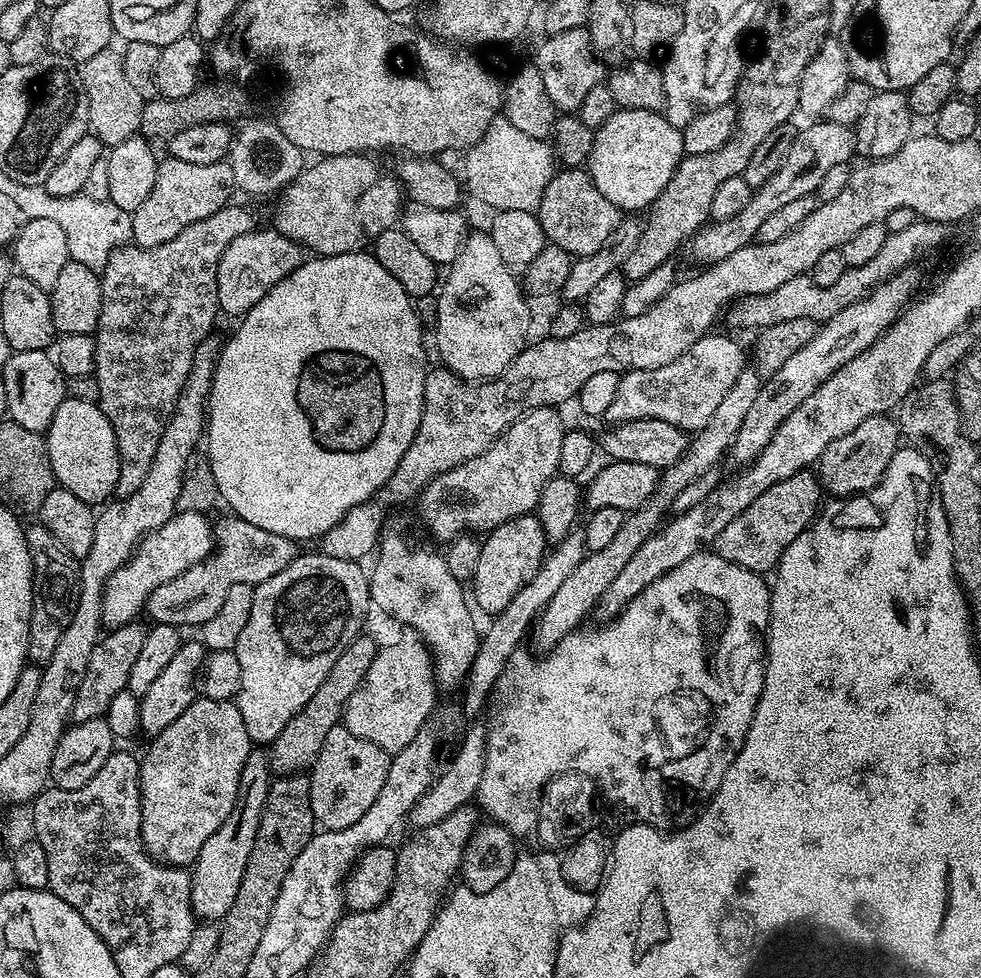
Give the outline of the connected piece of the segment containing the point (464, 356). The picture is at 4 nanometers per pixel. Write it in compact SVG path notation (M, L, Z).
M476 230L469 231L468 235L464 237L464 244L460 247L460 253L452 259L451 264L447 265L446 272L448 277L443 277L442 283L438 288L438 299L436 301L436 322L434 331L436 331L436 352L440 355L439 363L447 368L449 372L460 376L465 382L483 382L485 380L495 380L510 366L510 362L515 356L522 351L529 343L528 327L532 324L532 312L528 309L528 304L524 301L526 297L525 289L516 281L517 273L513 269L506 266L506 262L502 262L502 258L498 254L498 249L494 246L494 238L487 231L476 232Z

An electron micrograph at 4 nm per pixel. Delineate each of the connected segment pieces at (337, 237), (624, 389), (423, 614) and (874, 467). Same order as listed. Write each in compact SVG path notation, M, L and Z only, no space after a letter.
M342 154L317 159L313 168L305 167L280 192L276 231L316 256L365 251L378 234L397 227L406 200L401 181L372 160L368 154Z
M709 334L698 338L686 354L674 358L674 362L666 362L666 366L658 366L658 370L634 370L621 375L618 382L618 394L614 394L614 402L610 402L609 408L603 419L615 426L622 422L630 422L638 418L662 418L662 422L670 422L670 426L683 428L689 434L696 433L706 422L710 422L714 410L721 404L722 398L734 386L738 374L746 367L746 352L740 349L736 340L728 336L715 336Z
M385 531L380 537L378 545L378 557L380 561L370 568L370 600L376 604L388 616L393 616L405 628L412 628L419 632L424 643L428 645L432 653L432 663L436 670L436 682L441 689L463 685L468 676L470 666L476 657L476 651L480 645L481 633L476 632L476 620L472 617L473 609L464 605L466 600L465 585L446 566L443 555L424 544L408 544L408 540L400 532Z
M891 415L866 418L866 422L854 426L850 434L830 442L830 446L826 446L826 450L820 455L818 479L821 489L832 498L847 498L869 492L880 483L886 466L890 466L890 458L894 458L901 444L900 429Z

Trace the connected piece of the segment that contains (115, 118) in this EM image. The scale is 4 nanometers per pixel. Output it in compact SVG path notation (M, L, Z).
M110 46L106 50L98 50L94 58L86 58L86 62L79 65L88 103L88 127L91 135L100 139L105 146L121 144L126 142L126 138L137 135L142 122L146 100L138 94L138 90L134 90L134 86L130 86L126 70L122 70L123 61L123 55Z

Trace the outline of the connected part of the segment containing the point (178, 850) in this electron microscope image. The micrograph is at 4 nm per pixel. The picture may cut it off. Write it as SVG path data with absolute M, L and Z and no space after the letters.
M207 698L196 699L186 710L186 714L174 718L174 722L170 722L170 726L166 726L166 730L162 730L162 734L151 737L149 744L152 745L149 746L148 753L140 760L140 801L142 802L142 842L144 848L149 856L159 864L171 864L173 868L191 866L196 863L202 846L206 846L206 838L210 838L210 834L214 834L214 830L218 830L218 826L222 826L222 822L226 822L226 814L230 814L230 810L234 810L234 802L238 794L238 782L242 778L242 766L246 766L246 758L254 750L254 745L246 734L246 722L242 722L242 714L238 710L238 706L230 700L210 700Z

